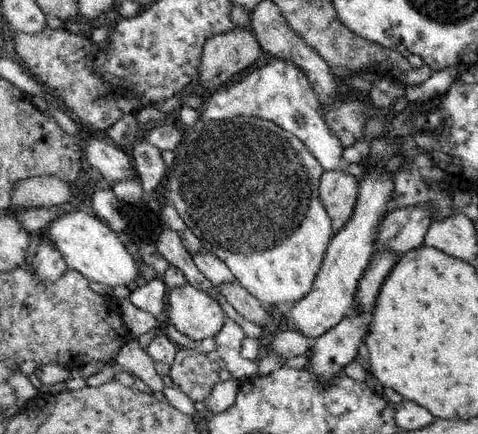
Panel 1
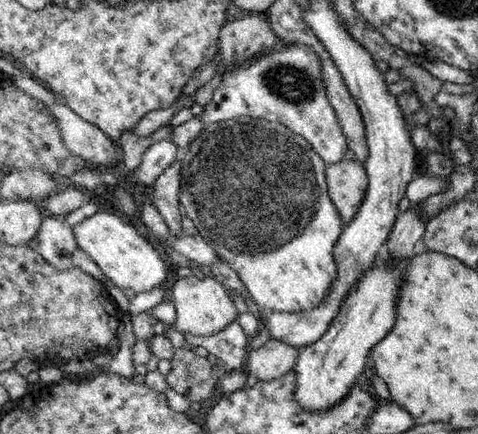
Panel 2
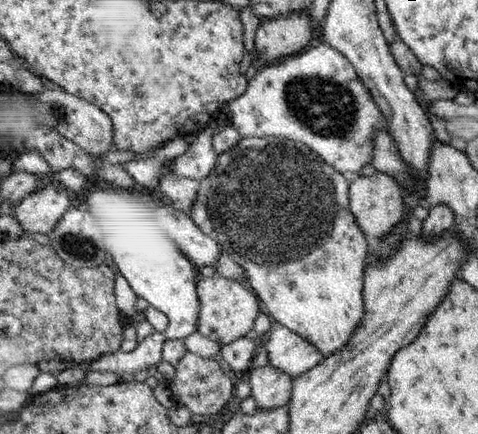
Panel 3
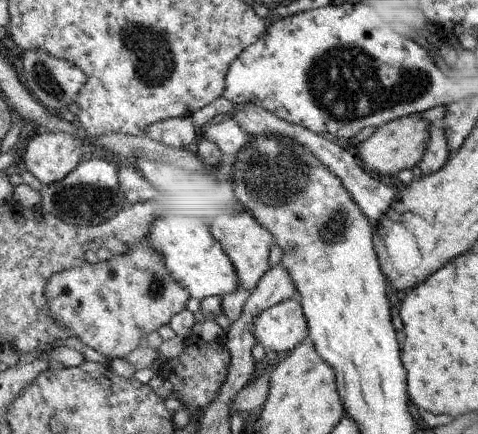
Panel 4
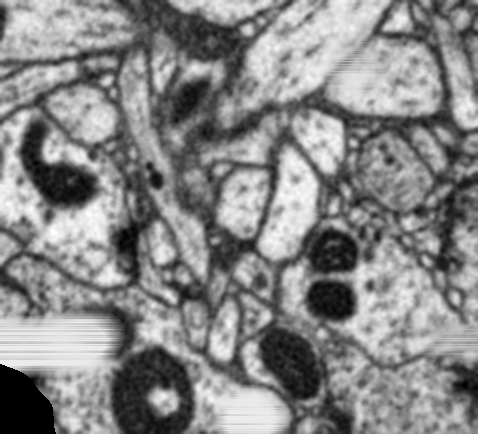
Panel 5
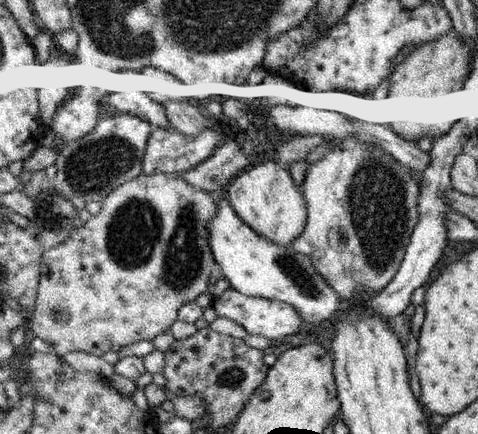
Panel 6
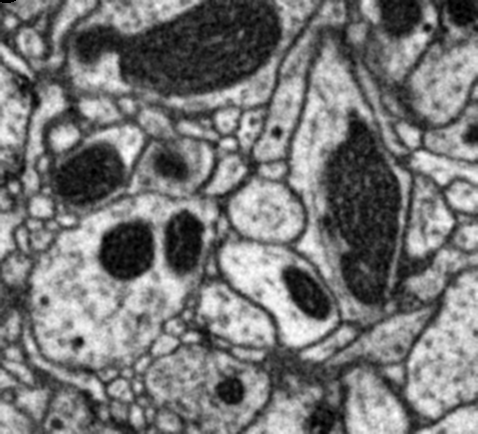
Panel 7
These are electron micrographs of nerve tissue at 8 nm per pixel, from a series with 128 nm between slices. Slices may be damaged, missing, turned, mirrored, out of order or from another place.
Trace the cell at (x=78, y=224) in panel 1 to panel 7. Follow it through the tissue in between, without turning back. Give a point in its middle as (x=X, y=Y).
(x=276, y=277)

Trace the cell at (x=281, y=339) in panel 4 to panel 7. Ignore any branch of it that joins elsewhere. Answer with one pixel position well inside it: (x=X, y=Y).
(x=221, y=311)

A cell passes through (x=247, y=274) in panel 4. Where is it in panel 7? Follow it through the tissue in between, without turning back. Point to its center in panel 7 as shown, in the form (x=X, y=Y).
(x=265, y=211)

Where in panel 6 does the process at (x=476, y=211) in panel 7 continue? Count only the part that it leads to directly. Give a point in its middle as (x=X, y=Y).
(x=467, y=179)

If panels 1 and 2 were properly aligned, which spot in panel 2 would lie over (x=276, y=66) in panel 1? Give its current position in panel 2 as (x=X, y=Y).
(x=286, y=65)

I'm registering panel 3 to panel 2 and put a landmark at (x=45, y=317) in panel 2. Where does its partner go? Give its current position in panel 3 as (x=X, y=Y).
(x=58, y=318)

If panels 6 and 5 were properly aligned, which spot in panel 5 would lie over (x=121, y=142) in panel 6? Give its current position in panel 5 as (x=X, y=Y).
(x=257, y=355)

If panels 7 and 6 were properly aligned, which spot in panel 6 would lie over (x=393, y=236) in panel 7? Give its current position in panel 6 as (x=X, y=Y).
(x=403, y=225)

